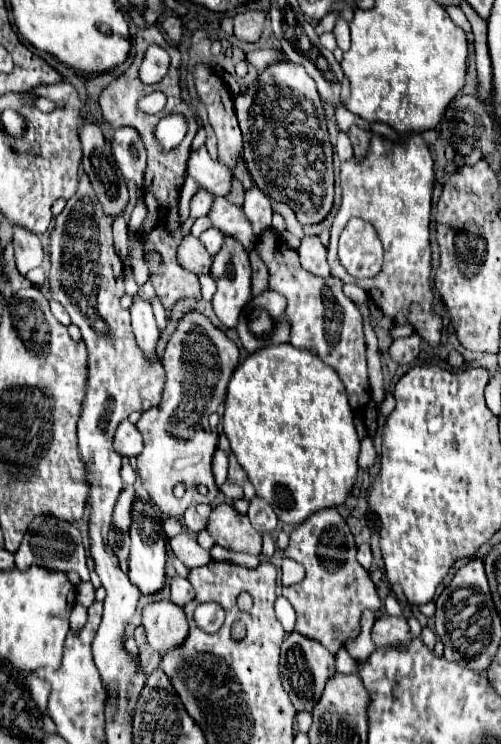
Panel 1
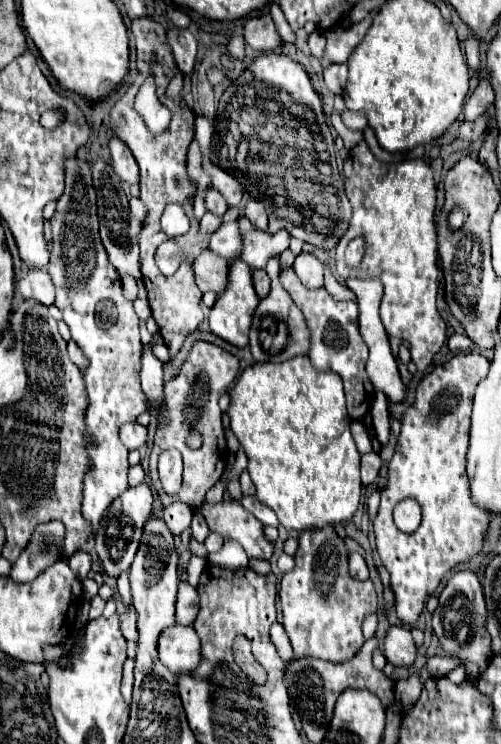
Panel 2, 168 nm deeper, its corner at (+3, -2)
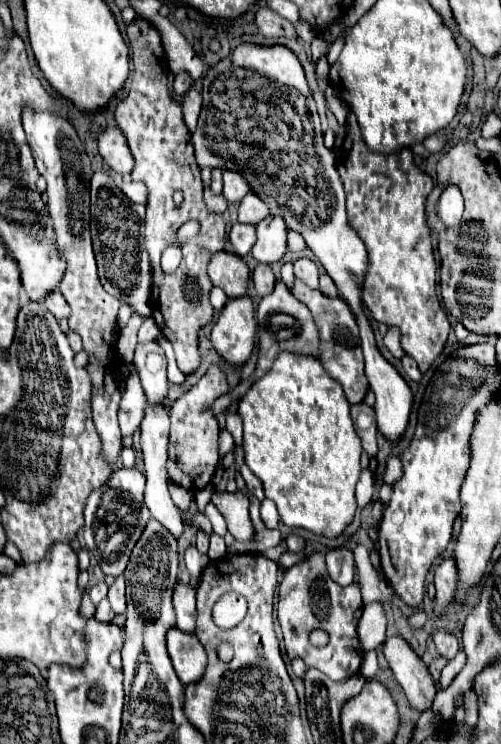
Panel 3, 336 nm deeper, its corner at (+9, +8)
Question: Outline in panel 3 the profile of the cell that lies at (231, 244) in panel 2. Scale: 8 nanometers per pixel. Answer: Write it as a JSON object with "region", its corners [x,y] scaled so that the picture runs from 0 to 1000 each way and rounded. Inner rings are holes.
{"region":[[[471,298],[459,309],[455,325],[463,331],[463,339],[471,339],[475,344],[491,344],[503,336],[503,331],[511,328],[511,304]]]}

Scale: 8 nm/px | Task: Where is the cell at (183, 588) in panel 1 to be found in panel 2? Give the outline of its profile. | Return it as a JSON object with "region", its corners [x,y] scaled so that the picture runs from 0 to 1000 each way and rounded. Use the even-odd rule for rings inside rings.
{"region":[[[375,782],[355,785],[355,804],[351,804],[351,836],[379,841],[395,825],[395,796]]]}

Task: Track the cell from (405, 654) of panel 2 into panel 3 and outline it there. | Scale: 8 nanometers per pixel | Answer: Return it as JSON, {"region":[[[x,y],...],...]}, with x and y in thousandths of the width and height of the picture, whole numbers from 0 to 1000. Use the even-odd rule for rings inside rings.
{"region":[[[770,858],[762,866],[762,879],[786,903],[794,919],[806,925],[822,952],[838,957],[858,954],[874,925],[874,917],[854,903],[850,892],[826,879],[818,866],[802,858]]]}

